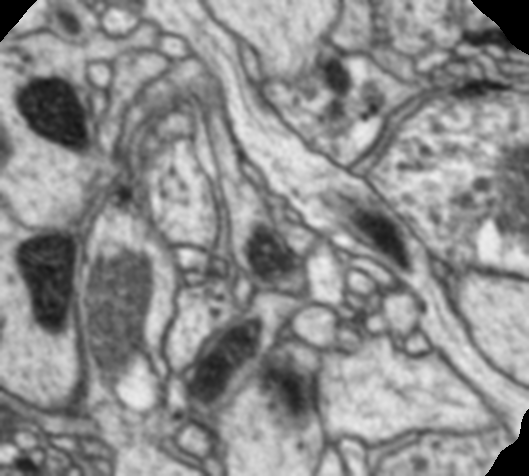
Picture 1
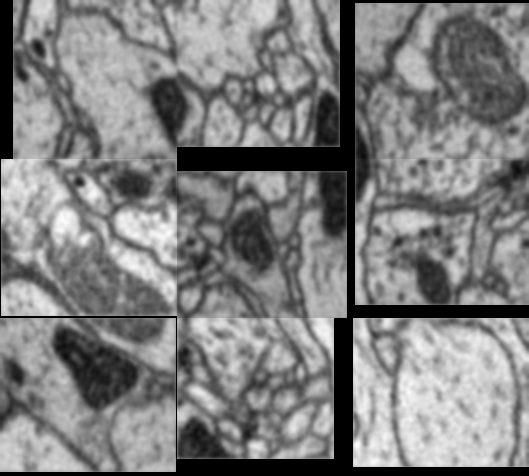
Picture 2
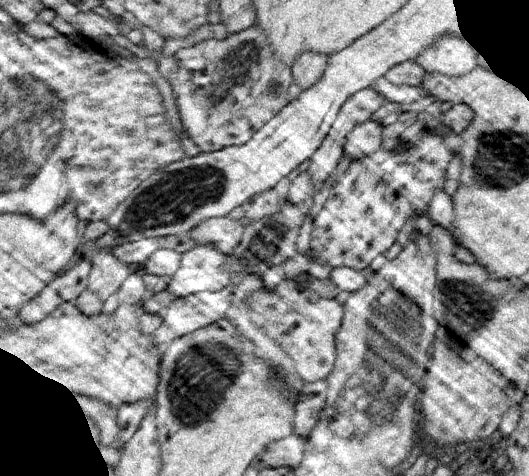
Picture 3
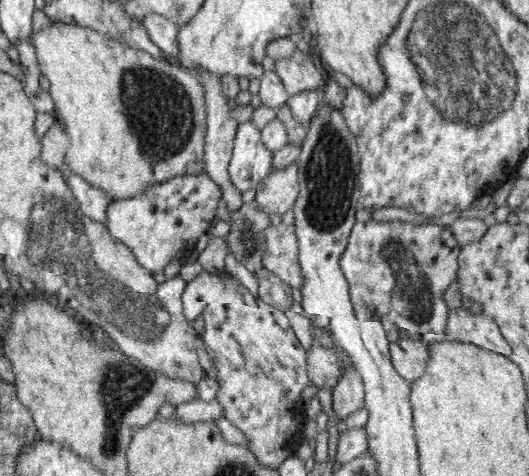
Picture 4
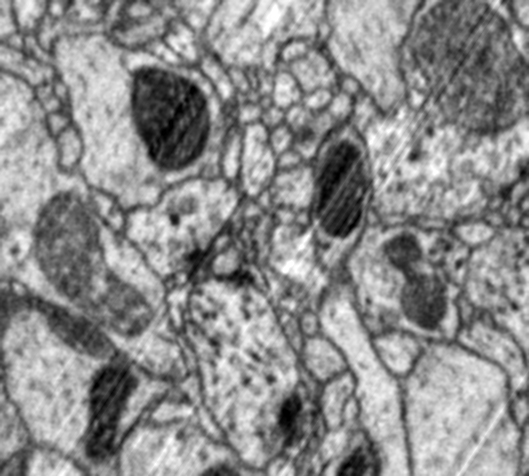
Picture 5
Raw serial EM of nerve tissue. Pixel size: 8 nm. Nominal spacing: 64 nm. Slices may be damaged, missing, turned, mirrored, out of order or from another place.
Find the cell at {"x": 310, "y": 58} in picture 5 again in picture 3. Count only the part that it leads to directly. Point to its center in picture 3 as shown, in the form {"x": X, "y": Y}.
{"x": 108, "y": 274}

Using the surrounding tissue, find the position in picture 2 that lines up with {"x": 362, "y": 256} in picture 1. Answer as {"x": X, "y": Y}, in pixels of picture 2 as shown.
{"x": 305, "y": 141}

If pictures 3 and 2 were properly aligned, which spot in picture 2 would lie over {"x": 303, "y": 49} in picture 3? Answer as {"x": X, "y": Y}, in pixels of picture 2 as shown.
{"x": 412, "y": 353}

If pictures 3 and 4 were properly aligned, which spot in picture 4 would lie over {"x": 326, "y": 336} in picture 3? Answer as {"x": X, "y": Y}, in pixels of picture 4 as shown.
{"x": 136, "y": 242}

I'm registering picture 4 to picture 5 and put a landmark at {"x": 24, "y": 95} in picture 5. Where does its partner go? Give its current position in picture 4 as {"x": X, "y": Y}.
{"x": 11, "y": 92}

